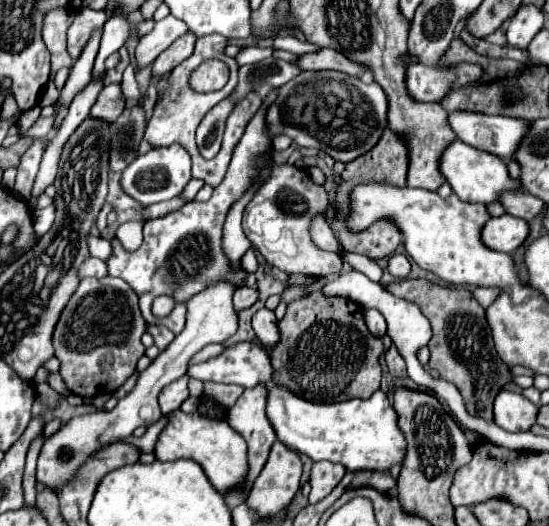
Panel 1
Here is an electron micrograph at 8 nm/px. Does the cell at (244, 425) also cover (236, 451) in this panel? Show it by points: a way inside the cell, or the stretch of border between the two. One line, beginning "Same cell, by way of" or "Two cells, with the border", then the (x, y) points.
Two cells, with the border (224, 495), (234, 486), (242, 483), (246, 479), (247, 474), (246, 441), (239, 437), (237, 432), (232, 430), (228, 423), (225, 423), (225, 420)

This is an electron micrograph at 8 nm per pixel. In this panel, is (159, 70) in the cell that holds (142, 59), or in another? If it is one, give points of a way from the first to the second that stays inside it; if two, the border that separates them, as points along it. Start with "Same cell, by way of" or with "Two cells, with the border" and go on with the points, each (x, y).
Two cells, with the border (151, 66), (154, 60), (166, 48), (172, 45), (174, 40), (177, 40), (183, 33), (189, 31)

